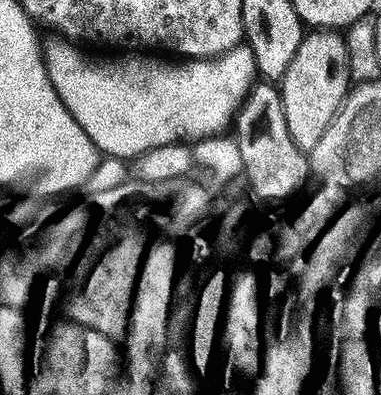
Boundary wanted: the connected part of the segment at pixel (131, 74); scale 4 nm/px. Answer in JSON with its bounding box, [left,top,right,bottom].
[42,37,258,161]

